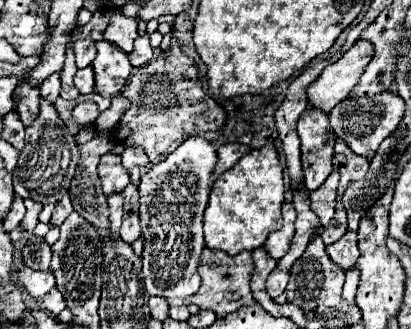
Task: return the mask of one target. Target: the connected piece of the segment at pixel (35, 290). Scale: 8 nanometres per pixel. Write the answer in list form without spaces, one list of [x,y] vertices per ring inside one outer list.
[[[24,264],[16,270],[16,278],[26,288],[26,292],[34,298],[42,298],[44,294],[48,294],[54,288],[52,272],[34,272]]]

